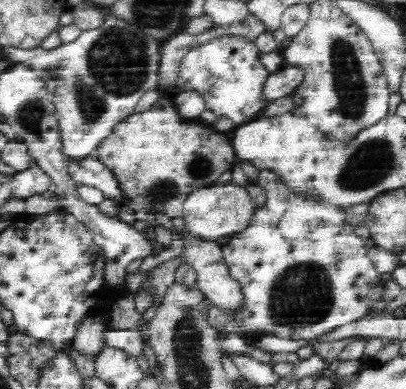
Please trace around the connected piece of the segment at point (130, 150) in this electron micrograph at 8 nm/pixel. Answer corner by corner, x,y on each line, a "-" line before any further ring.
162,95
158,100
163,100
161,106
155,103
150,110
135,113
119,122
113,128
113,132
102,140
94,153
96,158
113,171
125,193
125,200
115,201
117,203
116,218
143,231
143,234
146,234
150,228
154,229
158,226
158,224
154,224
154,212
159,212
169,218
182,217
184,202
188,195
201,186
213,185
223,172
231,170
237,162
231,146
230,135
215,132
213,128
203,126
197,120
183,120
177,115
171,98

